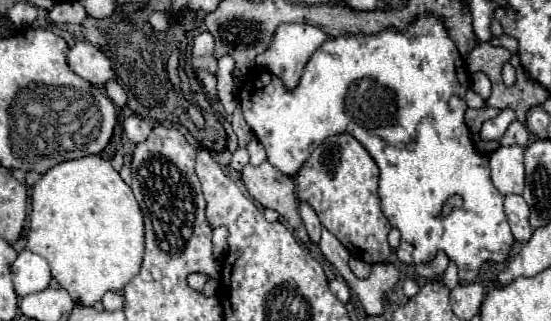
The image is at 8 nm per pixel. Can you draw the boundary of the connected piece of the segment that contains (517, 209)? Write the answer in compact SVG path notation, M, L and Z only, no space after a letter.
M516 194L506 196L504 212L506 212L506 218L510 222L510 230L516 238L516 242L528 242L532 236L532 226L528 222L530 208L528 208L526 200L522 196L516 196Z

